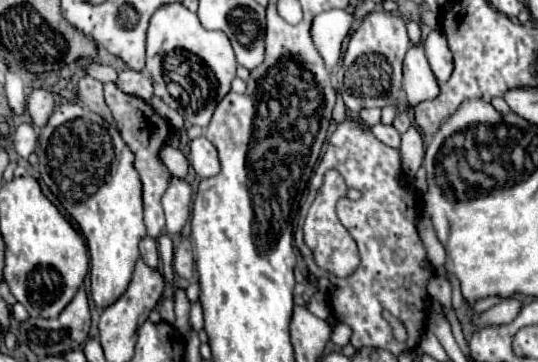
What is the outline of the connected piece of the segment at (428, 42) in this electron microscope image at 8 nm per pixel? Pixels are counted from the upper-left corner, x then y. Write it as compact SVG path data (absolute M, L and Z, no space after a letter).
M433 30L433 32L429 32L429 36L425 38L423 44L425 44L425 54L427 54L427 60L431 64L431 70L437 78L437 82L439 84L447 82L453 72L453 56L451 56L445 36L439 30Z

